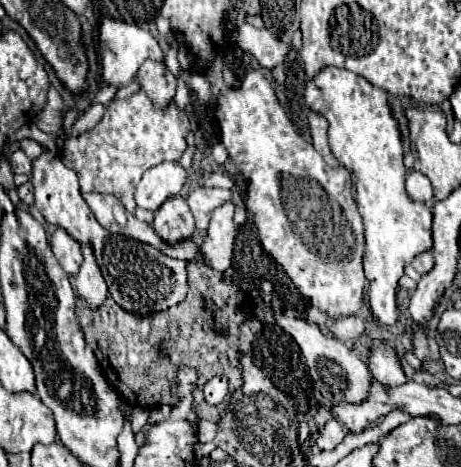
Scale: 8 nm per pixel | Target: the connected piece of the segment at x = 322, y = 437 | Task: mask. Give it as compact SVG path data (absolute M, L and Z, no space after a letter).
M331 419L325 429L319 433L315 445L321 449L321 451L331 451L335 449L341 441L343 441L345 433L343 433L343 425L337 421L337 419Z

